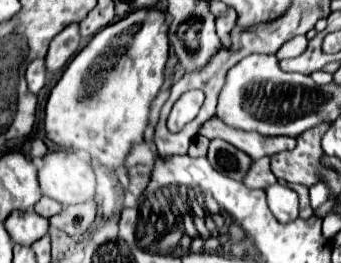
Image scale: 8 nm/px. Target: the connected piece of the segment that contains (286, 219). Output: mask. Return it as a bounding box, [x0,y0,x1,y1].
[265,183,299,223]

